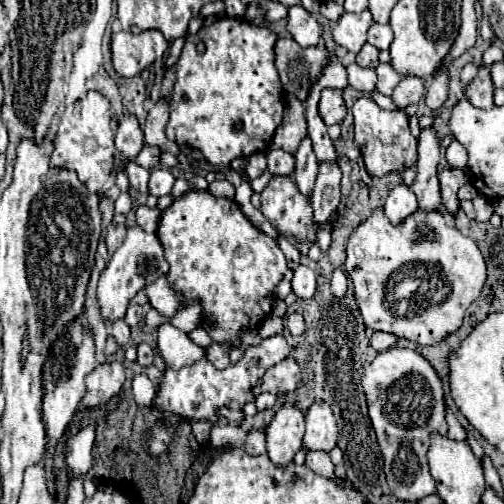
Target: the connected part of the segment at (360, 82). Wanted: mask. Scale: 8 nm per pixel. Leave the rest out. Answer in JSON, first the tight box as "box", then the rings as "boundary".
{"box":[347,64,377,94],"boundary":[[[351,64],[351,66],[347,66],[347,74],[349,74],[349,84],[355,90],[361,90],[361,92],[367,92],[367,94],[371,94],[375,90],[375,84],[377,84],[375,70]]]}

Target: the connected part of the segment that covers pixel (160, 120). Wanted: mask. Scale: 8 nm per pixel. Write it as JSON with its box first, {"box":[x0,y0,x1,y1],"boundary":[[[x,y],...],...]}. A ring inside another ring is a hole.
{"box":[145,100,169,148],"boundary":[[[159,100],[147,114],[147,124],[145,124],[145,144],[147,146],[161,148],[167,142],[167,136],[165,136],[167,122],[169,122],[169,108],[163,100]]]}

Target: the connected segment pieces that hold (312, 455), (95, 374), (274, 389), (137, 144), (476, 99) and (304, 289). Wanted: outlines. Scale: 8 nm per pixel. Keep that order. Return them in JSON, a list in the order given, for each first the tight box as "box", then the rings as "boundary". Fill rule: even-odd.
[{"box":[305,452,339,480],"boundary":[[[307,452],[305,464],[307,464],[313,472],[317,472],[319,476],[325,476],[325,478],[329,478],[329,480],[339,480],[339,478],[335,476],[335,466],[333,466],[333,462],[331,462],[331,458],[329,458],[327,452]]]},{"box":[83,362,125,406],"boundary":[[[105,362],[95,366],[87,376],[87,394],[83,398],[85,406],[97,406],[109,402],[125,382],[125,370],[119,362]]]},{"box":[263,358,301,394],"boundary":[[[293,358],[271,366],[263,378],[263,390],[271,394],[295,392],[301,384],[301,366]]]},{"box":[115,114,143,158],"boundary":[[[125,114],[119,118],[119,128],[115,134],[115,146],[123,158],[135,158],[143,148],[143,130],[135,114]]]},{"box":[465,66,493,108],"boundary":[[[481,66],[477,76],[469,82],[469,86],[465,88],[465,94],[469,98],[469,102],[475,106],[475,108],[493,108],[493,82],[491,82],[491,76],[489,76],[489,68]]]},{"box":[291,266,315,298],"boundary":[[[297,266],[293,280],[291,280],[293,292],[297,294],[297,298],[311,298],[315,292],[315,274],[311,268],[307,266]]]}]

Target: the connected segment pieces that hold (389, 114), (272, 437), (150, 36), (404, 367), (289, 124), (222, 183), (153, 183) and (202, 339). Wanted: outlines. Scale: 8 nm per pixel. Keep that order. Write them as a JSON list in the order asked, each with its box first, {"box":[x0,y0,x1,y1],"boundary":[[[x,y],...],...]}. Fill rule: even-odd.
[{"box":[353,98,417,176],"boundary":[[[359,98],[353,106],[353,118],[355,142],[361,148],[361,156],[369,174],[385,176],[417,162],[417,140],[409,132],[409,116],[405,110],[383,110],[371,98]]]},{"box":[267,406,305,468],"boundary":[[[283,406],[273,422],[267,426],[267,456],[277,464],[277,468],[285,468],[285,464],[293,462],[293,456],[303,446],[305,432],[305,414],[293,406]]]},{"box":[111,30,169,78],"boundary":[[[145,30],[141,34],[115,32],[111,42],[113,68],[119,76],[133,78],[155,62],[161,62],[169,50],[169,42],[159,30]]]},{"box":[361,346,447,502],"boundary":[[[393,346],[377,354],[377,358],[363,370],[361,384],[369,404],[369,418],[383,452],[383,470],[391,492],[397,498],[411,502],[435,494],[435,480],[429,474],[425,454],[433,430],[447,434],[443,382],[437,370],[419,352]]]},{"box":[271,96,307,156],"boundary":[[[287,96],[285,98],[285,116],[271,140],[271,148],[281,148],[285,152],[293,152],[293,156],[295,156],[297,144],[301,144],[301,140],[305,136],[307,136],[307,120],[305,120],[303,104],[297,98]]]},{"box":[209,180,235,198],"boundary":[[[215,180],[209,184],[209,192],[215,196],[223,196],[223,198],[233,198],[235,196],[235,186],[227,180]]]},{"box":[149,168,175,198],"boundary":[[[155,168],[151,172],[151,180],[149,180],[149,194],[157,196],[157,198],[165,196],[171,192],[173,182],[175,182],[175,178],[169,168]]]},{"box":[189,328,213,348],"boundary":[[[195,328],[193,332],[189,332],[189,338],[201,348],[209,348],[209,344],[213,344],[213,338],[203,328]]]}]

